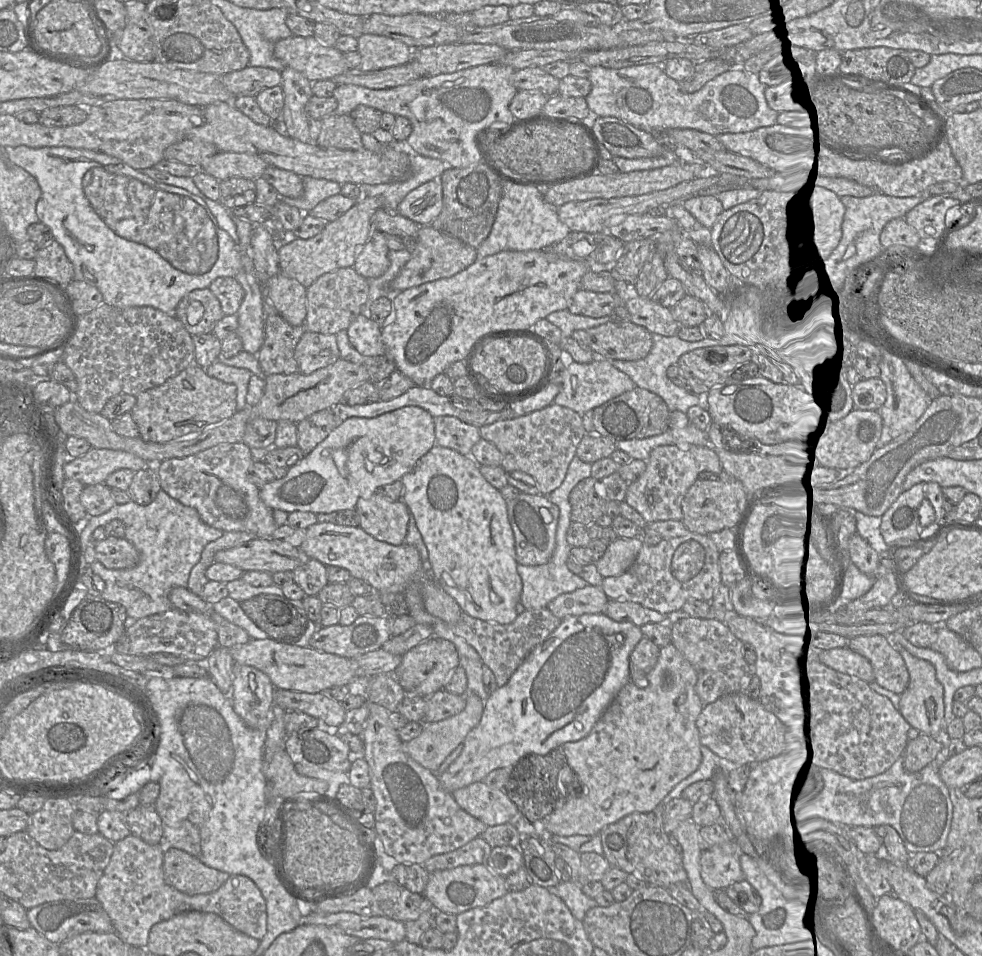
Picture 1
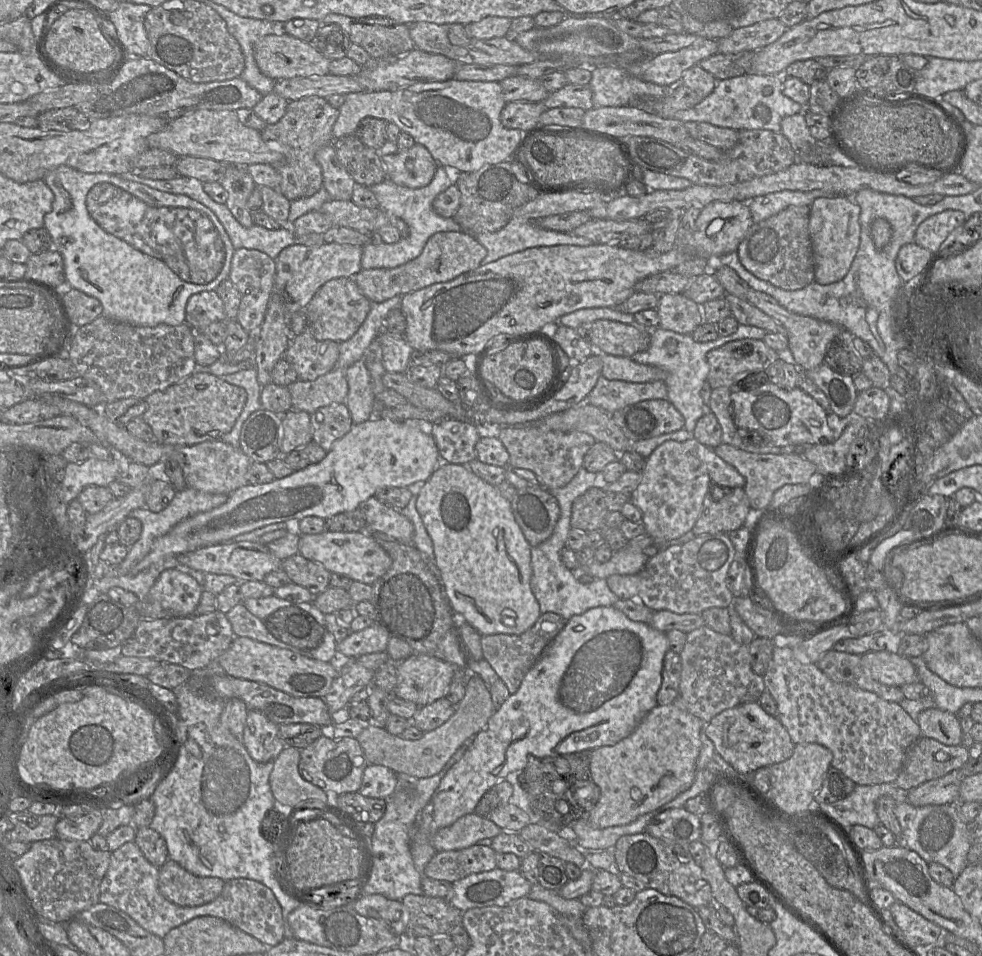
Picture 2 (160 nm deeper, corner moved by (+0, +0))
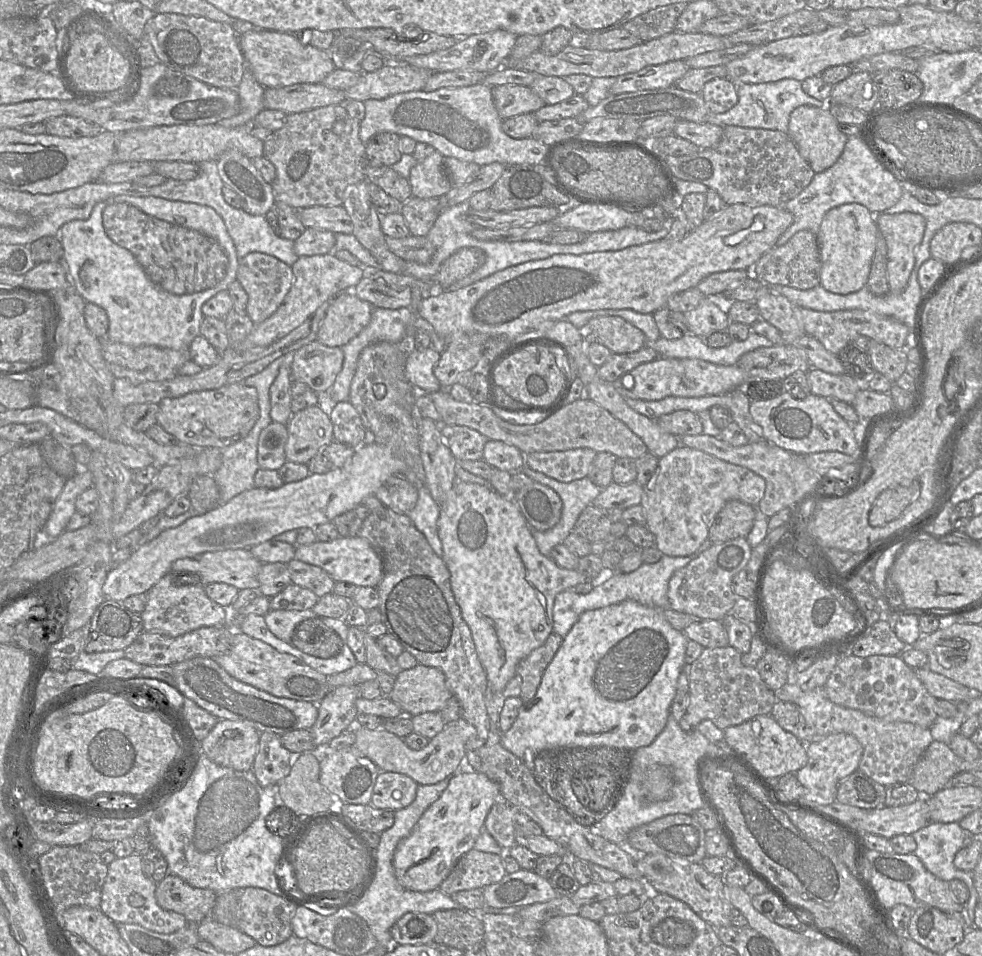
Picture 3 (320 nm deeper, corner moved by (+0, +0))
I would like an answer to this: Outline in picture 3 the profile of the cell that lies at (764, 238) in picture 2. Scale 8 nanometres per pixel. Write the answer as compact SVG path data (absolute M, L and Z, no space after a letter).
M808 230L795 233L784 245L774 246L752 267L752 276L763 283L807 290L820 284L820 254L816 235Z

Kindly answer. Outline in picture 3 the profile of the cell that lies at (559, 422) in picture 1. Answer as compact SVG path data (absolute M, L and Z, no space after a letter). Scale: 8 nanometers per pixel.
M590 448L524 453L524 466L569 483L587 477L596 454Z

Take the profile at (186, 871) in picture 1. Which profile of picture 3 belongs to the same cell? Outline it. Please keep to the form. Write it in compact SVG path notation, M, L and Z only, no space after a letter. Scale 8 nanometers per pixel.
M171 873L157 884L155 896L160 907L182 914L190 924L209 916L217 899L215 891L193 887Z

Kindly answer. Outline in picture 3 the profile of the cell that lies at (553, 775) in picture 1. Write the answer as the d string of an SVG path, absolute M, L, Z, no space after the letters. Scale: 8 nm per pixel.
M575 746L544 750L532 759L533 774L547 794L559 802L580 824L591 827L602 820L617 804L624 784L629 780L625 770L631 772L636 749L614 746Z

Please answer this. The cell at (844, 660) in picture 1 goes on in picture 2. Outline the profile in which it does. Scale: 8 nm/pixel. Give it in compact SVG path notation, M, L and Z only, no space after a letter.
M868 652L861 655L861 664L874 680L888 686L902 687L919 681L916 668L910 660L893 652Z

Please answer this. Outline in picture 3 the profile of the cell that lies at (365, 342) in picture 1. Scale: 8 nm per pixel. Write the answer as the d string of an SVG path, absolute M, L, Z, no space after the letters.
M430 347L423 350L415 349L409 353L405 376L407 380L422 394L430 394L442 390L439 380L434 375L441 355Z

